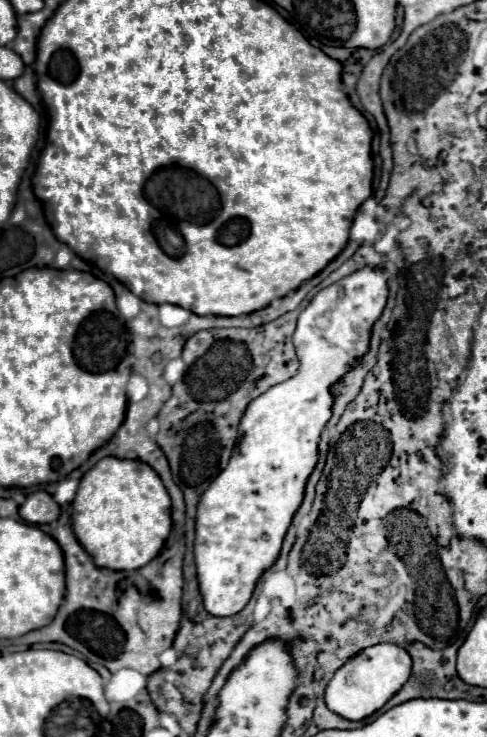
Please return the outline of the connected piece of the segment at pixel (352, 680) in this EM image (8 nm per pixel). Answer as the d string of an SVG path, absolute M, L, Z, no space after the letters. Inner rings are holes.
M378 643L366 647L354 657L350 657L334 673L334 677L326 687L326 697L324 697L326 707L344 719L362 721L372 713L376 713L408 681L410 669L412 669L412 659L404 647L394 643Z

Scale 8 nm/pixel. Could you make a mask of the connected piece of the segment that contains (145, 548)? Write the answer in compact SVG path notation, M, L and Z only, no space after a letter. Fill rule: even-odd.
M118 457L100 459L80 481L76 499L72 501L72 529L80 545L94 559L98 567L114 571L134 571L152 561L172 529L170 517L170 497L156 475L156 471L142 461L128 461Z

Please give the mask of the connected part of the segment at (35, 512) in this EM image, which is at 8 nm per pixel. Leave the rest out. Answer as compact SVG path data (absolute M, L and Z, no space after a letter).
M36 491L32 495L26 497L26 501L20 505L20 517L26 523L32 525L44 525L44 523L52 523L54 519L58 519L58 505L52 499L52 495L48 495L46 491Z

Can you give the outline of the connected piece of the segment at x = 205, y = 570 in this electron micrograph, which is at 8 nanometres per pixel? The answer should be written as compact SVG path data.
M364 267L362 271L356 271L318 291L310 305L298 315L298 325L294 331L294 347L300 359L300 371L292 379L270 387L266 393L250 401L240 421L240 439L232 451L230 463L202 493L196 511L194 559L204 609L210 615L228 617L242 611L252 597L258 577L276 561L286 529L302 503L306 481L318 461L318 439L330 419L330 387L346 373L350 363L362 357L368 349L370 329L380 317L386 299L386 273L370 267Z

